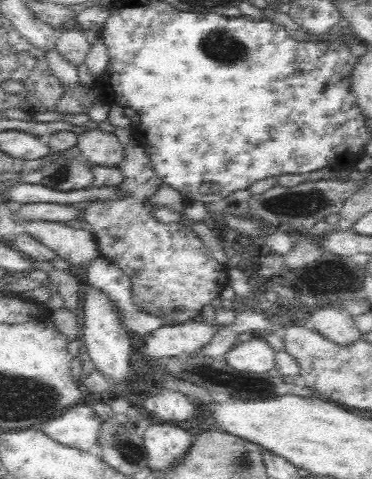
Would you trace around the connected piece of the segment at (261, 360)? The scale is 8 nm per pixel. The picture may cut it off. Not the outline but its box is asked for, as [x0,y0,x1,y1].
[222,337,275,373]

